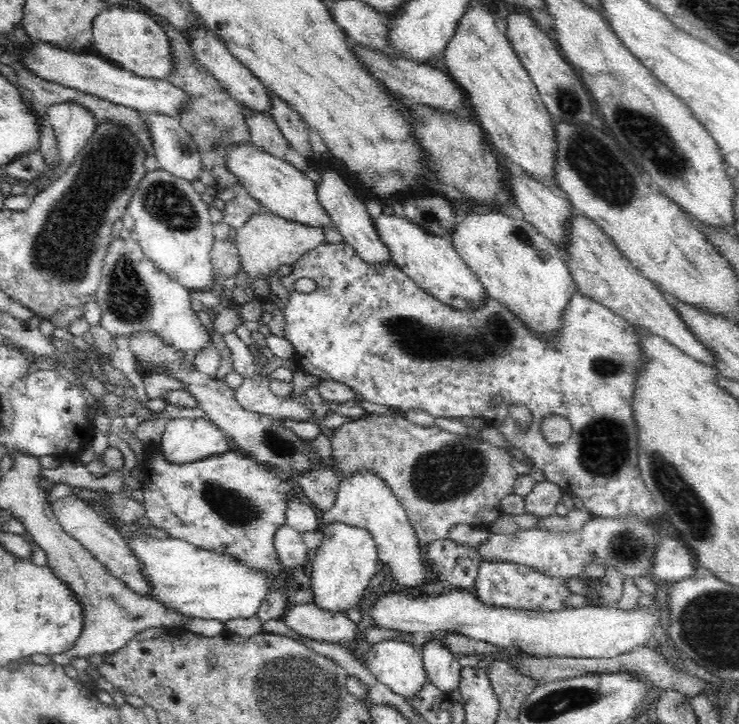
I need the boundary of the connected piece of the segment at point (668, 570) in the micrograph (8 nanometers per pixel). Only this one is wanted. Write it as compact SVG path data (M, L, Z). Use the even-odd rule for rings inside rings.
M665 536L656 544L652 575L665 582L678 583L694 576L695 558L683 542Z

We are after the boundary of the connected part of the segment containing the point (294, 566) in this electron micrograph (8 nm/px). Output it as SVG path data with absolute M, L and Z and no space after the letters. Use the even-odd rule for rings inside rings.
M283 524L275 534L274 544L279 561L283 566L297 572L307 570L313 552L302 541L301 532Z

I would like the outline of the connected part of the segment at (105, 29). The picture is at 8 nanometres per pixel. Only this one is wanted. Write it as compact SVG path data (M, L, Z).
M117 5L106 8L94 19L93 45L100 56L141 77L166 79L173 69L172 45L168 35L158 22L140 11Z

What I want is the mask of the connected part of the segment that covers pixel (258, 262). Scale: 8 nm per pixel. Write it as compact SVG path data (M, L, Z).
M270 210L252 215L244 223L244 226L236 229L236 246L239 251L241 266L244 267L248 279L250 279L254 296L259 299L267 298L261 298L255 294L256 281L266 279L269 283L268 275L271 272L277 271L283 264L293 265L308 250L312 250L313 247L323 243L326 243L324 229L306 226L301 222L289 221Z

